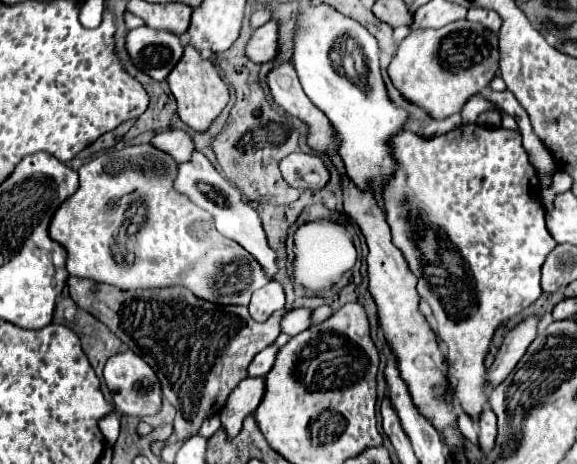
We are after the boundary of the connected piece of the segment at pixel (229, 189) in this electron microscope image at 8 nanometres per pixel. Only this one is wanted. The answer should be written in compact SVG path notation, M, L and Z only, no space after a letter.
M195 151L195 159L191 159L191 163L181 163L179 165L179 175L175 179L175 189L179 193L187 195L195 205L209 211L215 219L217 231L223 233L225 237L237 241L261 265L267 279L273 281L273 277L277 273L275 251L267 243L267 235L265 235L265 229L261 225L261 219L259 219L257 211L241 199L241 191L233 183L229 183L203 153Z

